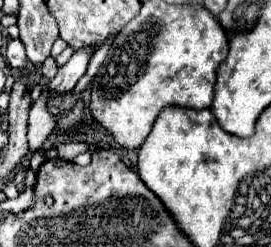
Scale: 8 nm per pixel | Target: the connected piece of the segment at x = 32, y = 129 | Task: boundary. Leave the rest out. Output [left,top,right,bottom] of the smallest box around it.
[27,78,59,153]

